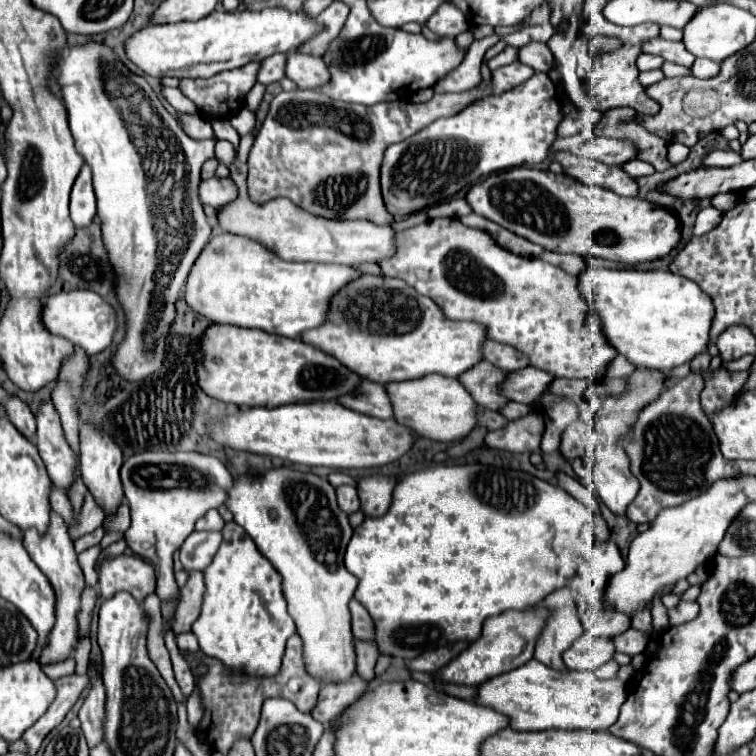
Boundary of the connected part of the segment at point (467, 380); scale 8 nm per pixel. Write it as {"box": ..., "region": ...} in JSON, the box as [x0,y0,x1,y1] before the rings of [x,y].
{"box":[459,360,507,410],"region":[[[483,360],[479,366],[467,370],[467,374],[461,374],[459,382],[471,390],[471,396],[477,404],[483,404],[489,410],[497,410],[507,404],[507,400],[499,394],[499,384],[505,380],[505,376],[507,374],[501,368]]]}

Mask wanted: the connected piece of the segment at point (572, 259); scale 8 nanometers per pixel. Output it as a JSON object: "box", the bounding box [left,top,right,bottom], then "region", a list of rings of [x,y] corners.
{"box":[539,252,585,276],"region":[[[543,252],[539,258],[543,258],[545,262],[551,262],[559,268],[563,268],[565,272],[573,274],[573,276],[579,276],[583,270],[585,270],[585,260],[575,256],[575,254],[557,254],[557,252]]]}

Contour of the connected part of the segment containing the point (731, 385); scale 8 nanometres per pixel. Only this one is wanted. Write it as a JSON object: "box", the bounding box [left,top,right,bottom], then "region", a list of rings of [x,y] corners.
{"box":[699,366,747,416],"region":[[[719,366],[717,370],[705,368],[701,370],[701,376],[705,380],[705,386],[699,394],[699,400],[707,416],[731,404],[747,380],[747,372],[729,372],[723,366]]]}

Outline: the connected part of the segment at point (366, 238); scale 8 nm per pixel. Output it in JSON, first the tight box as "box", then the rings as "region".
{"box":[217,194,395,264],"region":[[[249,194],[237,196],[227,206],[217,210],[217,222],[223,232],[239,234],[251,238],[271,252],[279,254],[283,260],[295,262],[335,262],[335,264],[361,264],[377,262],[395,252],[393,238],[395,232],[391,226],[377,226],[367,220],[327,220],[315,214],[307,214],[303,208],[295,206],[289,198],[275,198],[265,204],[251,202]]]}

